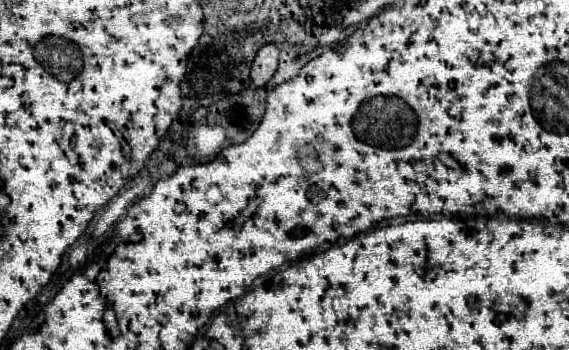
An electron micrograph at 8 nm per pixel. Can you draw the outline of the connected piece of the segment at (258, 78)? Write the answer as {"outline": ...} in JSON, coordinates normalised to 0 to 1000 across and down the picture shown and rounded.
{"outline":[[[466,126],[445,183],[441,183],[441,229],[448,246],[462,246],[466,234],[473,234],[487,200],[487,183],[490,183],[490,143],[483,126]]]}

